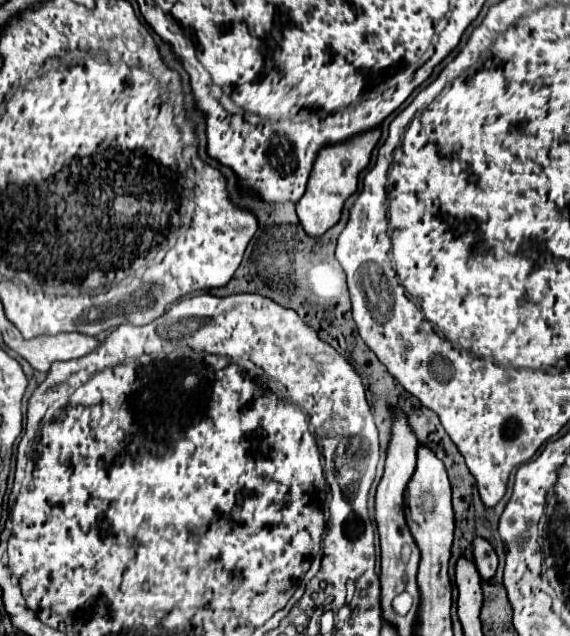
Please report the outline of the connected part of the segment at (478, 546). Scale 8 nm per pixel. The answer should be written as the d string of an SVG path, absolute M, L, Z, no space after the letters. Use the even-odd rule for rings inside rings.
M480 537L474 539L474 563L484 581L494 577L496 567L498 567L498 557L486 539L480 539Z

